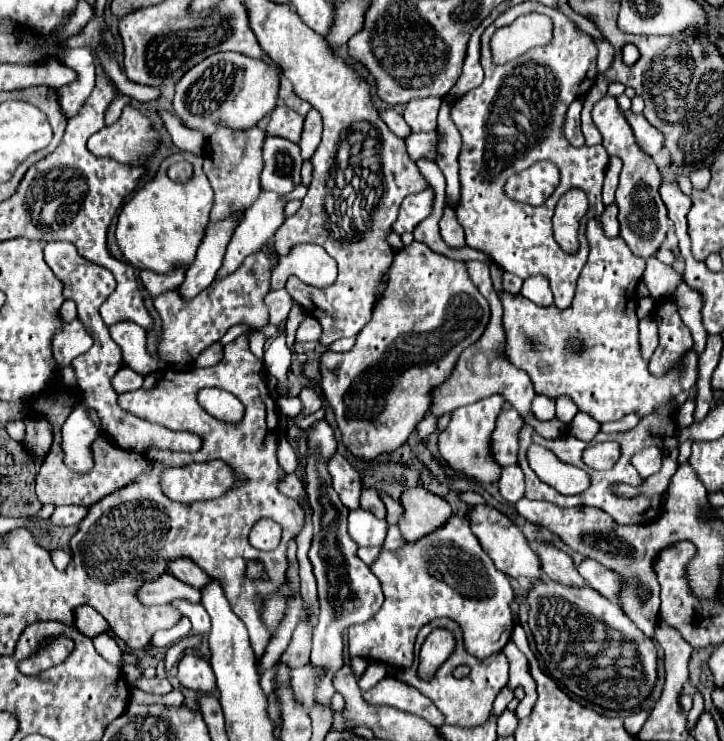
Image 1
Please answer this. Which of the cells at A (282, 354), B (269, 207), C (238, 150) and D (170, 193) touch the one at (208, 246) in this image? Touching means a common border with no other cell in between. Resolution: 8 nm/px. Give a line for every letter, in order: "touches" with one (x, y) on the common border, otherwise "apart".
A: apart
B: touches (226, 248)
C: touches (223, 219)
D: touches (199, 246)

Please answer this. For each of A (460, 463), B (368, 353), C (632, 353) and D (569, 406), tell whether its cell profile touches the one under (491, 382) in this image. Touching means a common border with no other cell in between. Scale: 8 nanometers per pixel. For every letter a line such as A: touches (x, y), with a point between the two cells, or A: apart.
A: touches (481, 399)
B: touches (470, 344)
C: touches (504, 346)
D: touches (561, 421)

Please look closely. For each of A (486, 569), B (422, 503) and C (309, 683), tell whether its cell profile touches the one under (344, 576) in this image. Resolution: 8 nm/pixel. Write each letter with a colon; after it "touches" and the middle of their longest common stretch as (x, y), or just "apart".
A: touches (381, 603)
B: apart
C: touches (315, 689)

